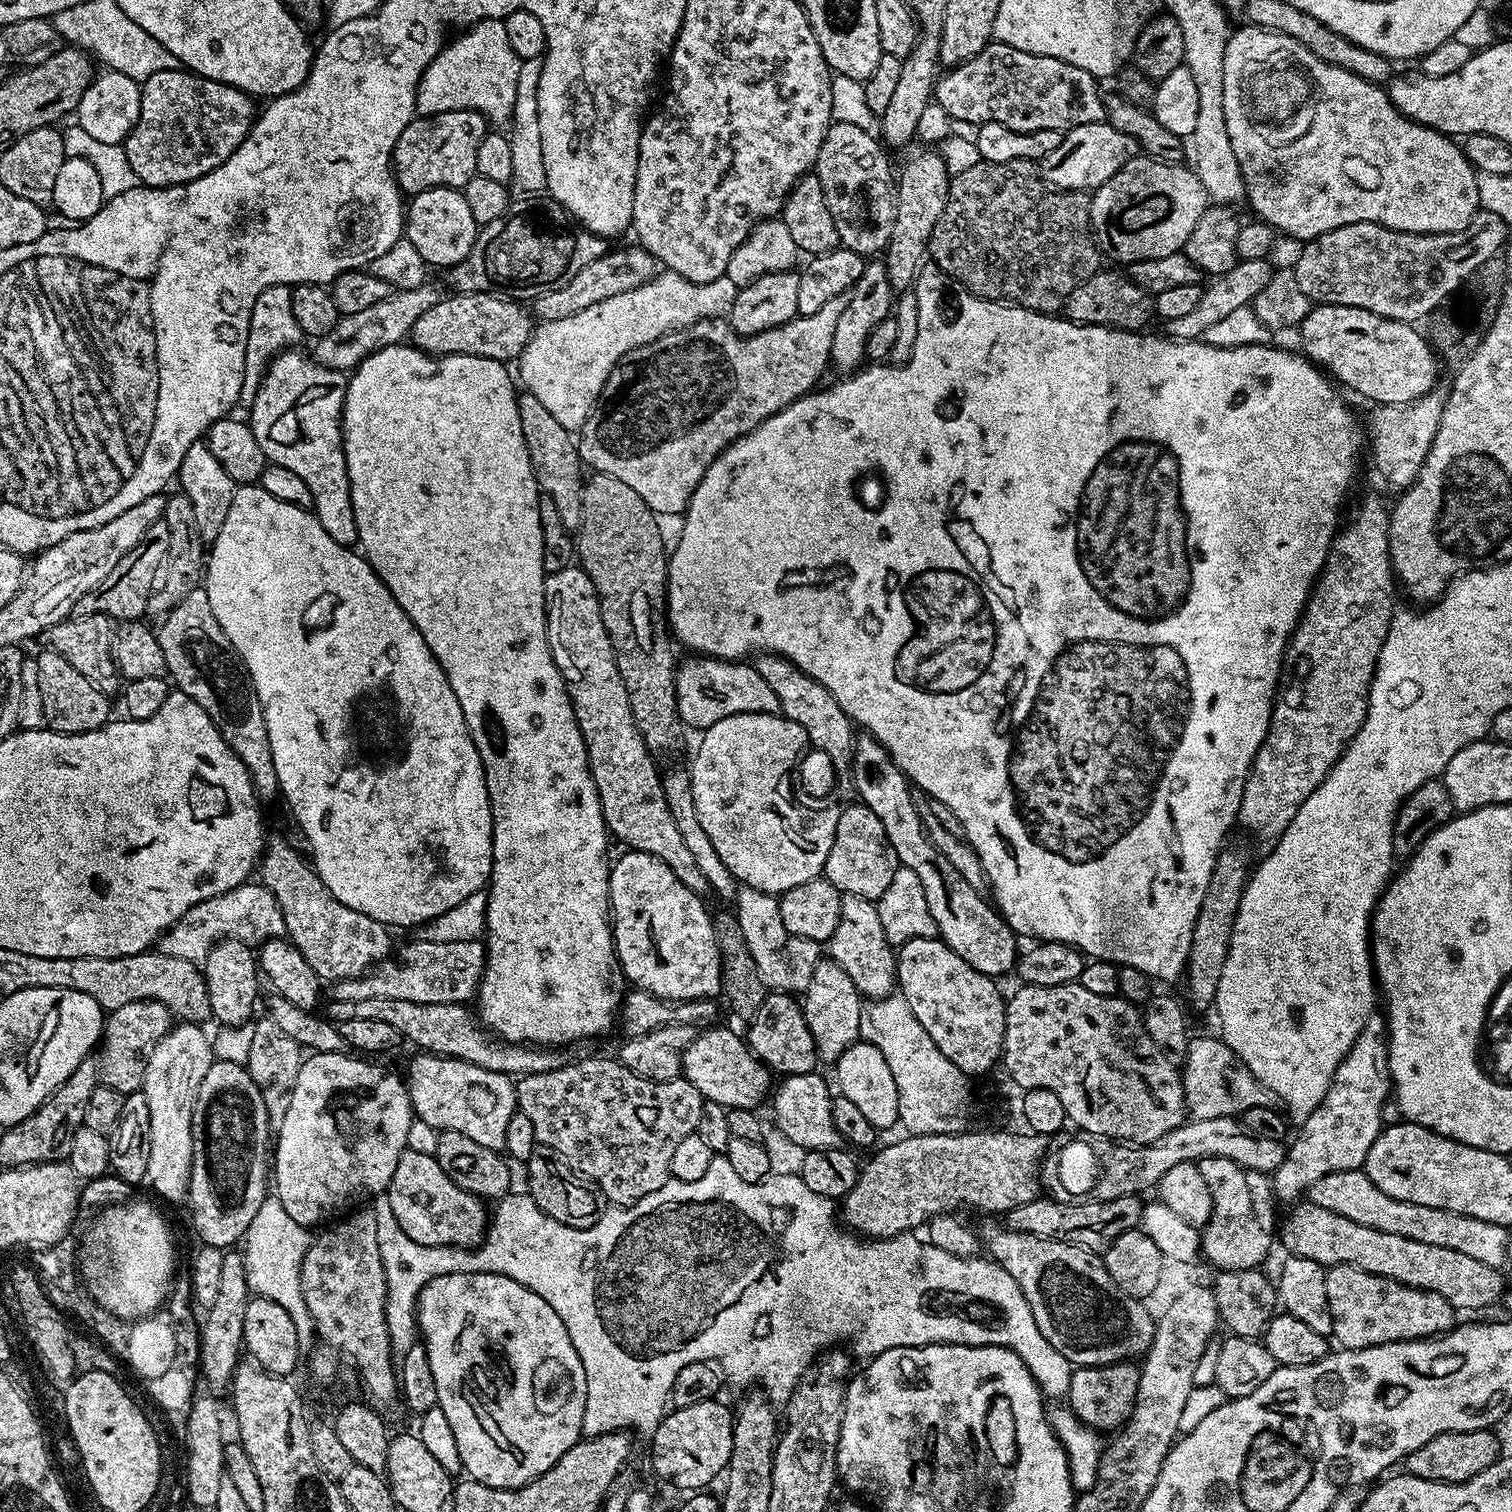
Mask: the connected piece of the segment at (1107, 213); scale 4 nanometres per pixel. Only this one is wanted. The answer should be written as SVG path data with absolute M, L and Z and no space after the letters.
M1137 154L1133 156L1114 178L1110 178L1104 185L1095 189L1090 196L1090 222L1092 234L1096 237L1096 244L1101 253L1112 260L1117 260L1120 266L1127 266L1142 259L1165 258L1167 255L1181 251L1194 226L1203 212L1210 205L1206 190L1191 167L1184 168L1183 163L1164 163L1149 155Z

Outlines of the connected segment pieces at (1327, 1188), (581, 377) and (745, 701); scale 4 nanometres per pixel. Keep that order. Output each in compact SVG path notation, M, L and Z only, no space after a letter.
M1361 1169L1326 1174L1318 1178L1314 1186L1308 1188L1306 1196L1311 1203L1326 1206L1326 1210L1334 1210L1334 1214L1350 1218L1350 1222L1370 1226L1370 1230L1382 1230L1385 1234L1402 1234L1402 1238L1414 1238L1414 1242L1430 1242L1430 1246L1446 1246L1450 1250L1466 1254L1469 1258L1475 1258L1477 1262L1486 1262L1486 1266L1498 1269L1505 1267L1509 1232L1505 1225L1482 1222L1482 1218L1470 1218L1466 1214L1390 1198L1390 1194L1382 1194L1382 1190L1378 1190L1378 1186L1370 1182L1368 1173Z
M664 270L650 282L634 290L626 290L624 294L614 294L612 298L605 298L602 302L594 302L594 306L586 306L586 310L581 310L570 318L543 321L533 331L518 357L523 387L530 394L534 394L534 398L538 398L538 402L542 402L542 406L546 406L546 410L550 410L550 414L554 414L554 419L560 425L566 426L568 432L579 433L580 427L595 408L596 399L600 397L604 383L610 378L614 366L627 352L638 346L646 346L662 338L667 332L689 328L699 320L727 317L728 311L734 306L737 291L736 284L730 282L726 274L714 282L695 284L678 274Z
M703 654L689 655L689 660L681 659L676 670L676 697L678 714L685 725L697 730L714 726L722 718L734 714L777 714L780 703L774 690L762 674L748 662L720 660L717 656Z

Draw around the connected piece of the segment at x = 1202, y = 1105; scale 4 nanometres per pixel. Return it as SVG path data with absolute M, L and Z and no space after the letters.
M1193 1035L1188 1042L1188 1049L1184 1055L1182 1065L1182 1079L1184 1081L1184 1101L1188 1107L1187 1115L1193 1120L1202 1118L1226 1118L1227 1116L1239 1117L1253 1106L1277 1105L1276 1095L1268 1087L1262 1086L1240 1059L1230 1050L1230 1046L1219 1035L1196 1036Z

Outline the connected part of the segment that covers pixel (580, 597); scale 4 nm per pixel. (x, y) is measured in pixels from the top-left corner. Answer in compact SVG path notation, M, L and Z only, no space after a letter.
M573 566L545 575L544 610L548 618L548 645L564 679L584 739L588 769L592 771L598 790L604 827L625 844L625 849L649 852L674 870L674 878L678 878L682 886L698 897L707 897L712 887L702 875L694 853L682 839L674 823L674 814L670 814L661 769L656 769L653 753L649 752L634 722L630 698L622 674L618 674L618 662L606 626L602 626L598 594L583 568Z

